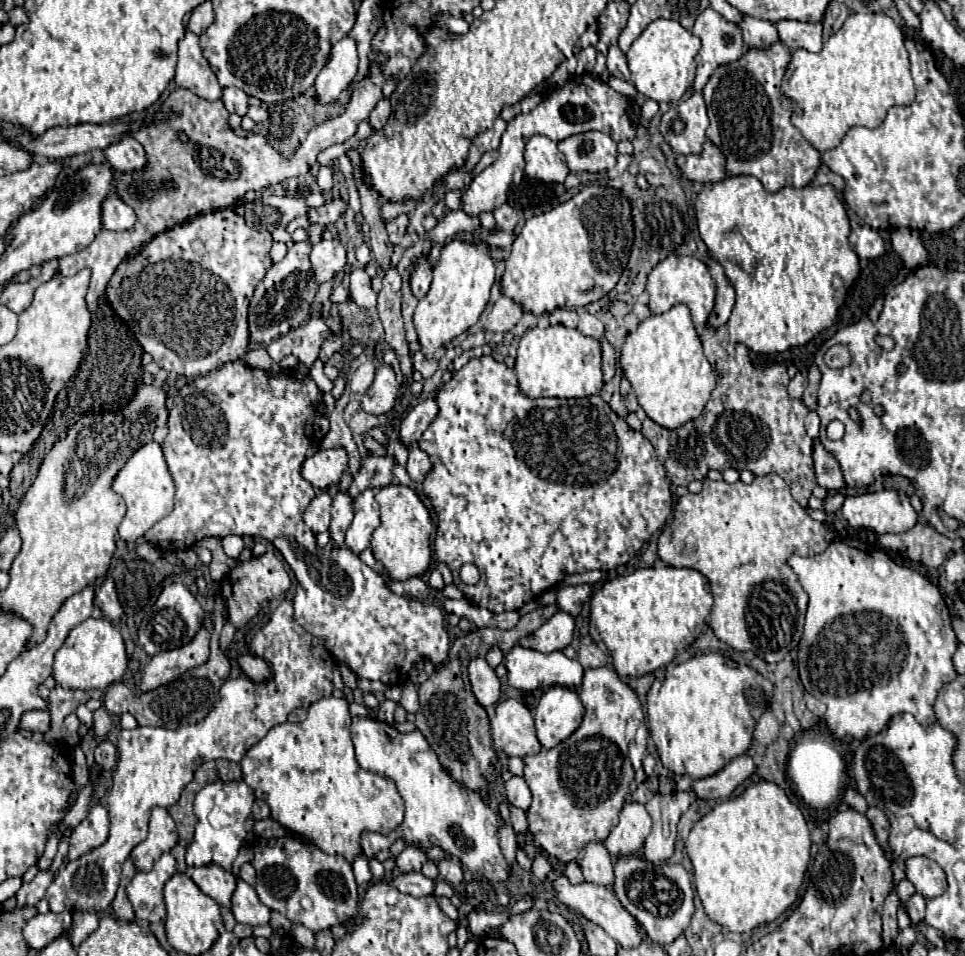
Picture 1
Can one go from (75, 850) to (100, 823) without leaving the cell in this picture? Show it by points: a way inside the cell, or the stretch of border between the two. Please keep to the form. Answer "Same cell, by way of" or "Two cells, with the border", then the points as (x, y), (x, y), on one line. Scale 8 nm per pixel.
Same cell, by way of (99, 838)

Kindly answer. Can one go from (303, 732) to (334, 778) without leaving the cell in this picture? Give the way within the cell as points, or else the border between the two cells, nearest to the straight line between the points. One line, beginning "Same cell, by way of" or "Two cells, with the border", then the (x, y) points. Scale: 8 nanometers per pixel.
Same cell, by way of (326, 734)

